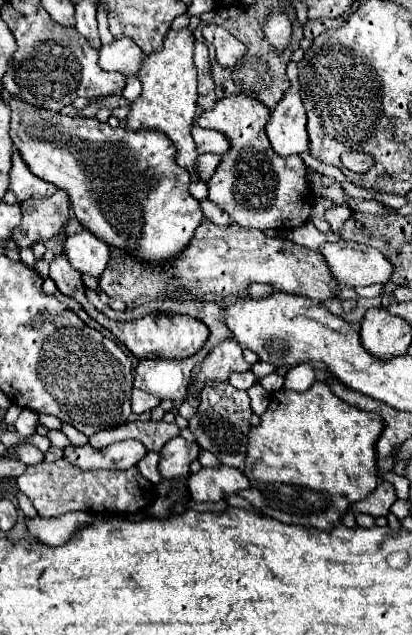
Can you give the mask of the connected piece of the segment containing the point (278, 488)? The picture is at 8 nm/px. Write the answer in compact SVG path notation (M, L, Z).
M313 382L305 392L279 390L269 396L269 406L261 416L261 424L249 430L247 458L243 474L249 478L249 490L241 490L243 498L251 502L265 516L273 516L285 524L331 528L341 522L351 504L367 498L379 484L375 464L375 444L381 436L383 420L377 414L361 412L345 400L337 398L327 382Z

